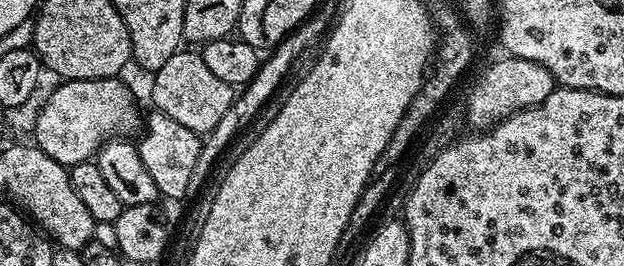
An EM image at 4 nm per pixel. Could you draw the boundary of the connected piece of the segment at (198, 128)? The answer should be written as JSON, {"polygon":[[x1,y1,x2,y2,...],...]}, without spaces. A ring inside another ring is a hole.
{"polygon":[[178,50,174,56,167,58,167,62,163,62,158,72,154,73,154,92,151,104,156,111,175,118,175,122,180,122,182,126,187,126,187,130,195,130,198,134,210,134,233,104,235,88,234,85,223,82,218,76,211,74,211,70,207,70,207,62,203,62,203,58,196,51,185,51]]}

